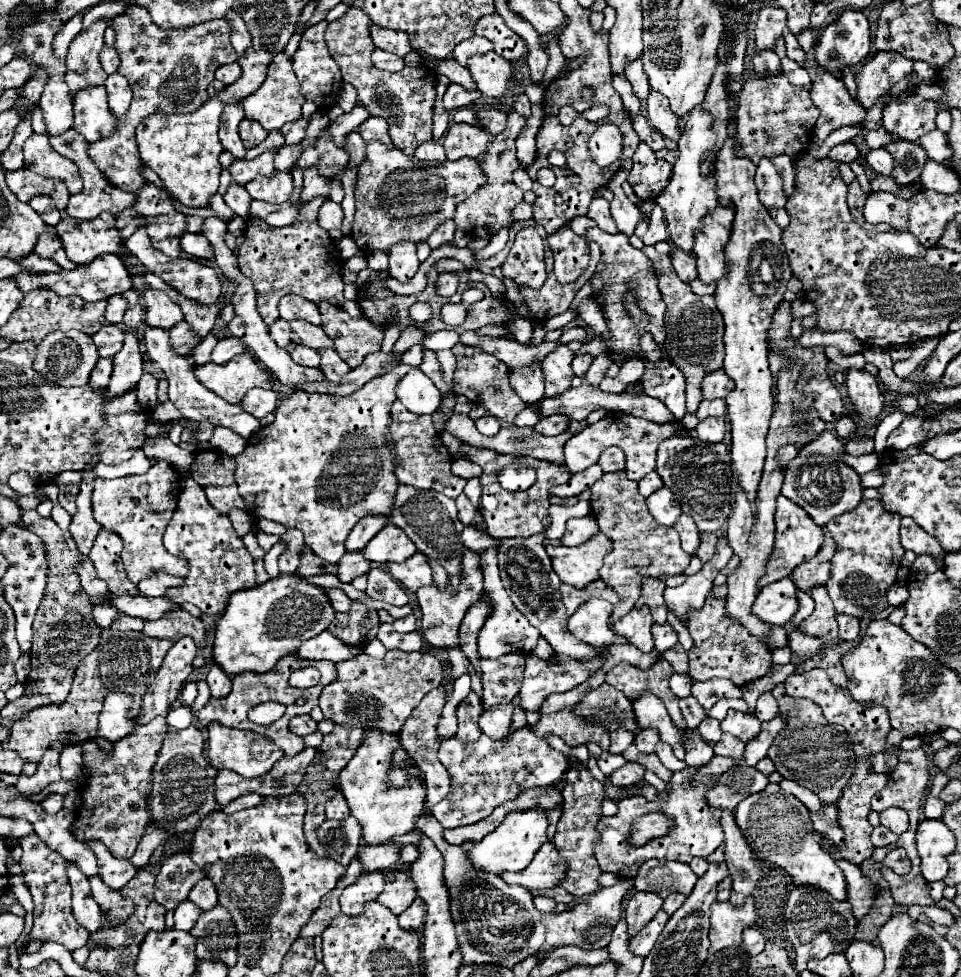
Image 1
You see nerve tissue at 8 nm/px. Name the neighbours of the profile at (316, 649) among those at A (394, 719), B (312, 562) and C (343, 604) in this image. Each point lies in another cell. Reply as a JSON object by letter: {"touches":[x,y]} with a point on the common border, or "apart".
{"A":{"touches":[348,659]},"B":"apart","C":"apart"}

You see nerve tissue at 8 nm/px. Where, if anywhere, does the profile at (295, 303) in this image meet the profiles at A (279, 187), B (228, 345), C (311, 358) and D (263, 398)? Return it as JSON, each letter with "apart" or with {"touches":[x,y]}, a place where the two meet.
{"A":"apart","B":"apart","C":"apart","D":"apart"}

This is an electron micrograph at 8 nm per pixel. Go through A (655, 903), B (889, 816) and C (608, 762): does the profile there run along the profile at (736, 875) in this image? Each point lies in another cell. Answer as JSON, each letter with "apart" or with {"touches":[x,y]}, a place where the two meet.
{"A":"apart","B":"apart","C":"apart"}

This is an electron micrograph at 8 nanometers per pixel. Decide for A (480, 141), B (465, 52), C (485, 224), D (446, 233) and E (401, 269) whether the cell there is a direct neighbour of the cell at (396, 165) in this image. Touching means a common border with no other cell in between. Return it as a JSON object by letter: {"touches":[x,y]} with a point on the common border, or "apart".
{"A":{"touches":[463,158]},"B":"apart","C":{"touches":[476,189]},"D":{"touches":[438,226]},"E":{"touches":[401,240]}}

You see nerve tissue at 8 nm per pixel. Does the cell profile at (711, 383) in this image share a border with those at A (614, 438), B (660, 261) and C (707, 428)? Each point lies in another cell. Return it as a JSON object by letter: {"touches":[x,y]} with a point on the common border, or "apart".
{"A":"apart","B":{"touches":[703,378]},"C":"apart"}

